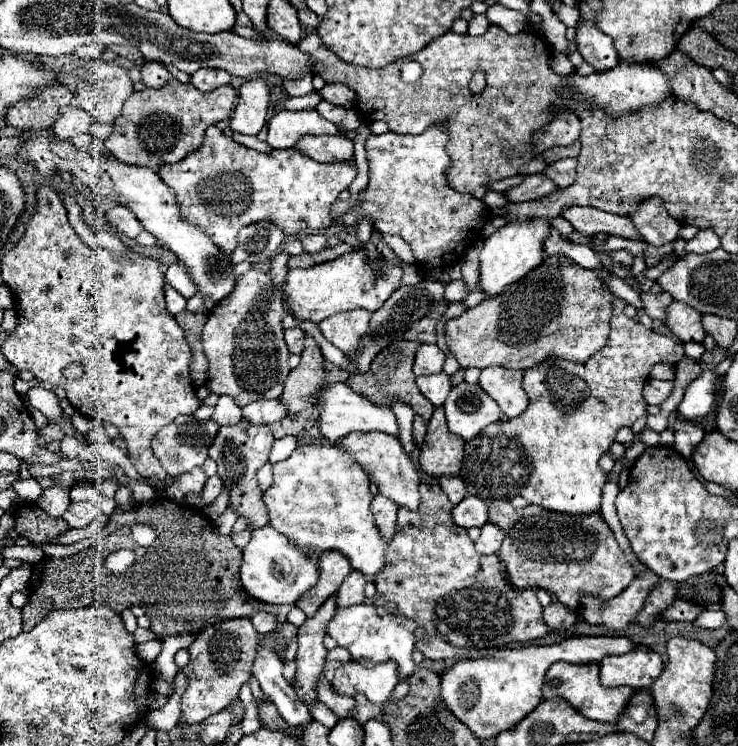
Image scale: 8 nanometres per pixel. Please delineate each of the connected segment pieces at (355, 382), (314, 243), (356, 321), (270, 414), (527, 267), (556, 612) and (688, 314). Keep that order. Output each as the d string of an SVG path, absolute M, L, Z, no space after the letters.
M397 341L391 347L383 349L371 363L371 369L365 375L349 375L345 385L353 389L355 393L361 393L363 397L369 397L375 405L391 405L393 401L403 401L411 405L413 413L423 417L423 421L431 419L433 405L421 395L421 391L415 385L415 375L413 375L413 359L419 343L417 341Z
M305 235L305 237L301 237L299 239L301 241L301 245L303 245L303 249L307 251L307 253L317 253L317 251L321 251L321 249L325 249L325 237L323 235Z
M347 311L321 321L319 327L327 341L331 341L343 353L355 355L359 333L367 333L369 317L371 317L369 311Z
M261 399L255 403L249 403L241 409L243 419L251 425L271 425L275 421L281 421L285 413L285 405L279 399Z
M543 219L533 221L513 221L497 229L491 237L485 239L485 245L479 255L479 287L487 297L495 297L507 285L523 279L531 269L543 261L543 241L549 235L551 223Z
M551 603L543 609L543 619L545 625L555 631L555 629L567 629L577 621L577 615L571 613L567 607L563 607L561 603Z
M673 301L667 309L667 321L665 325L675 333L675 337L679 337L681 341L697 341L701 343L705 339L705 329L701 325L701 315L681 303L681 301Z

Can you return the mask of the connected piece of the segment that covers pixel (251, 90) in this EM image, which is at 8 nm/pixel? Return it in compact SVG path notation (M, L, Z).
M265 79L245 81L239 89L239 101L231 115L229 127L241 135L257 135L267 123L271 85Z

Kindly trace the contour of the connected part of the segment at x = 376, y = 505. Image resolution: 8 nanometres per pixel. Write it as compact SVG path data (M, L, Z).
M375 495L373 501L371 501L371 513L373 513L373 519L377 521L377 529L381 529L381 535L391 541L393 533L395 533L395 523L397 523L397 509L399 505L389 501L387 497L383 495Z

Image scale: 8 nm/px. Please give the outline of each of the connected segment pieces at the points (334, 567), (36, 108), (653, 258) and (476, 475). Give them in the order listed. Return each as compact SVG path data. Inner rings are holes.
M325 553L319 559L319 569L321 569L321 577L319 577L317 585L295 601L295 605L307 615L307 619L313 617L317 613L317 609L331 595L337 593L343 579L351 573L351 565L349 565L349 561L345 561L345 557L341 557L341 553Z
M47 85L41 87L37 97L21 99L17 105L9 107L7 111L7 125L13 125L17 131L21 129L47 129L55 123L57 111L61 105L69 105L73 93L67 85Z
M643 241L647 247L647 261L646 265L647 268L650 268L656 264L658 264L659 259L663 257L663 255L666 255L667 253L670 253L674 250L674 241L671 243L667 243L663 247L653 247L649 245L647 242Z
M613 299L611 333L607 345L587 363L547 357L541 361L541 365L523 371L523 389L529 397L527 409L515 419L487 425L477 437L473 437L473 441L465 443L465 461L459 475L465 481L469 495L477 495L481 499L513 499L521 495L529 503L569 515L599 511L601 491L609 475L599 469L597 461L615 441L615 433L621 427L631 427L645 413L647 403L643 399L643 385L649 379L651 367L661 361L677 365L677 361L685 357L679 341L635 323L623 313L625 305L627 303L623 299Z

